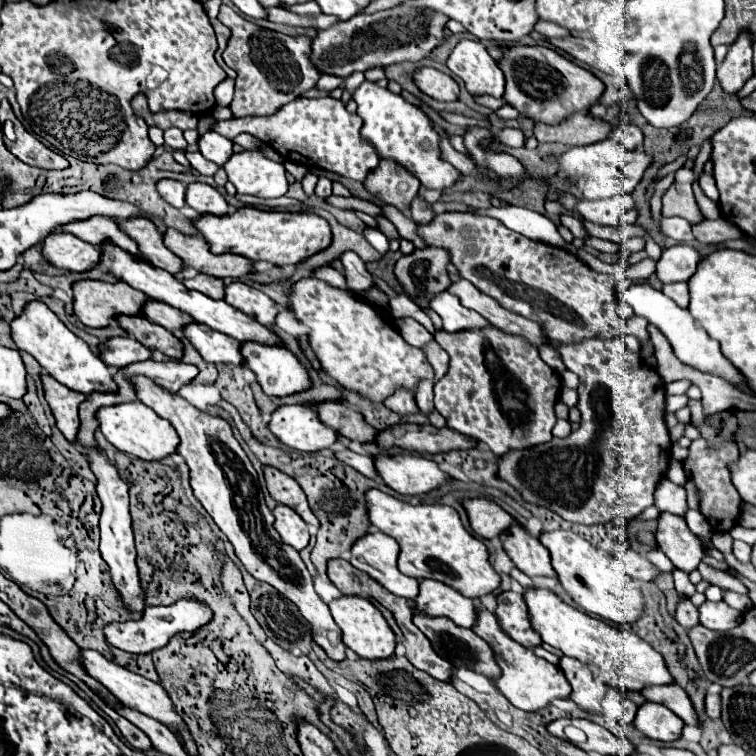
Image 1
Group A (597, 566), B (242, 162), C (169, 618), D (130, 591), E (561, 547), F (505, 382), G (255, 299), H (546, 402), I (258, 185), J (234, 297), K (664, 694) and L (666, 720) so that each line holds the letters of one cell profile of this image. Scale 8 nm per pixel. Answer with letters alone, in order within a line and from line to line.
A E
B I
C
D
F H
G J
K
L

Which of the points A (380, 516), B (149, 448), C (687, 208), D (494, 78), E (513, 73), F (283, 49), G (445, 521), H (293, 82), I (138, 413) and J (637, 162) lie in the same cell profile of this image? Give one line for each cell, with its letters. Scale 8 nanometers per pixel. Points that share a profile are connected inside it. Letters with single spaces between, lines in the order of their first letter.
A G
B I
C
D
E
F H
J

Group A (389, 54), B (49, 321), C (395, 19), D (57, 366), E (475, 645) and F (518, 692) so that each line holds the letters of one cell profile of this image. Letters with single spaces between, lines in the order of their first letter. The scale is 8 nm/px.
A C
B D
E
F

